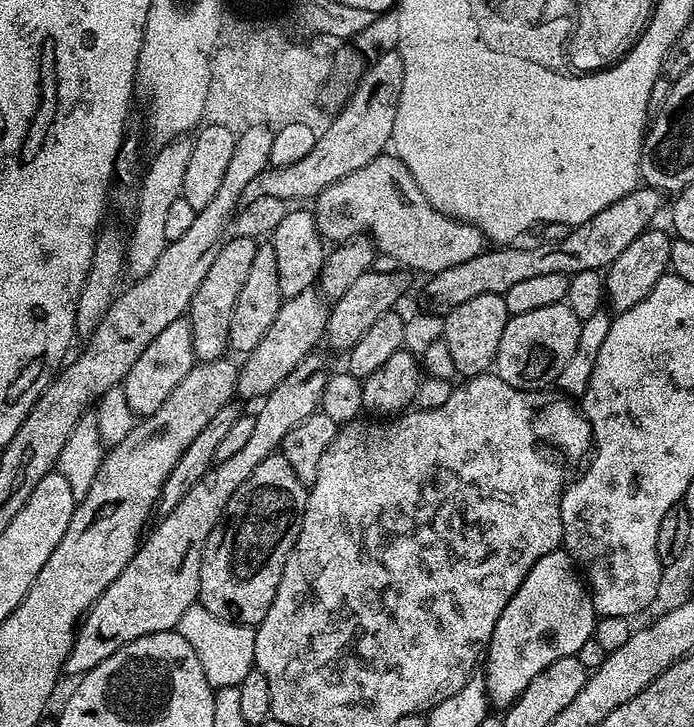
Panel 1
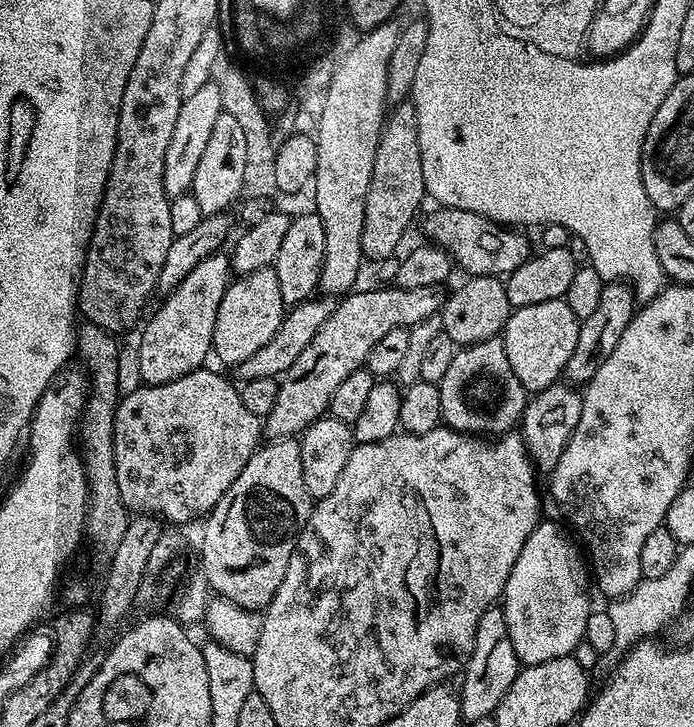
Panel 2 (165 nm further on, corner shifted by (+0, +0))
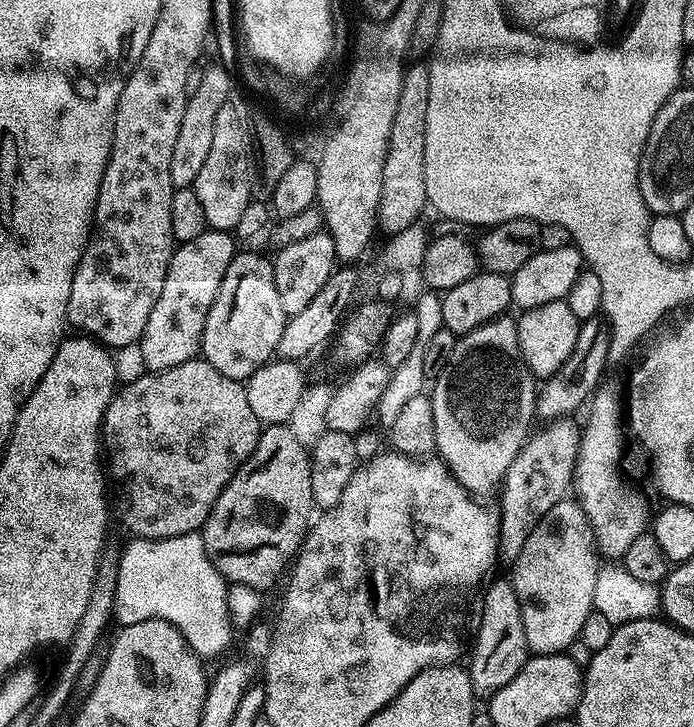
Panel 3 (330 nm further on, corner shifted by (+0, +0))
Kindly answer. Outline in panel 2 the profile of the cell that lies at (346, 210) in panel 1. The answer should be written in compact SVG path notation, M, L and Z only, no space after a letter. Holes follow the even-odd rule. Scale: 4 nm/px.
M457 208L435 209L428 216L424 228L433 245L439 246L452 257L457 265L460 264L468 271L469 277L473 276L499 276L507 278L522 262L533 255L534 248L528 245L528 240L523 236L523 231L513 230L508 226L501 226L495 220L486 218L482 214L474 214L470 210Z

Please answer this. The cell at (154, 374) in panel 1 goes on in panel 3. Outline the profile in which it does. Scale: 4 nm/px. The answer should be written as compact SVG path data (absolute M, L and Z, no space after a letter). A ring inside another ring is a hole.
M206 230L173 251L166 282L162 282L162 294L158 294L158 302L154 302L146 330L138 341L148 372L165 372L201 355L200 335L204 333L206 314L210 314L222 278L226 278L226 270L237 254L235 243L232 232Z

